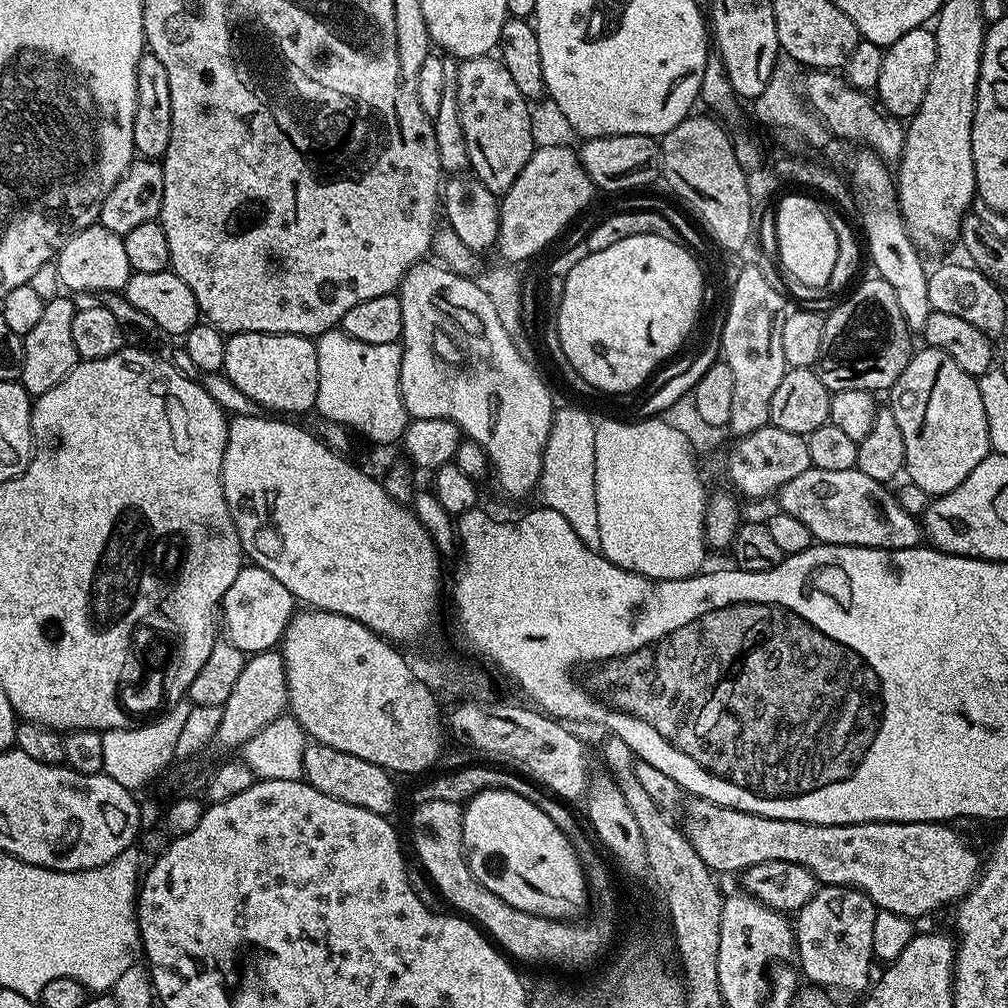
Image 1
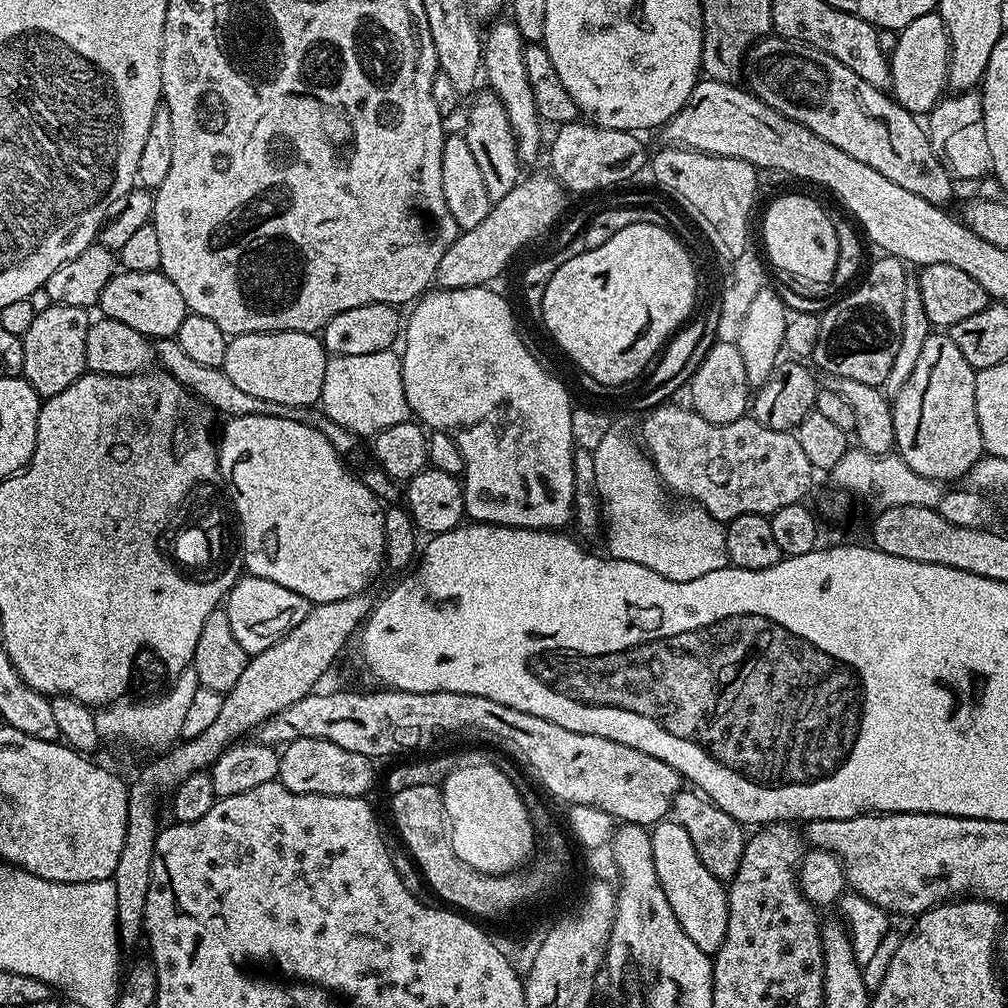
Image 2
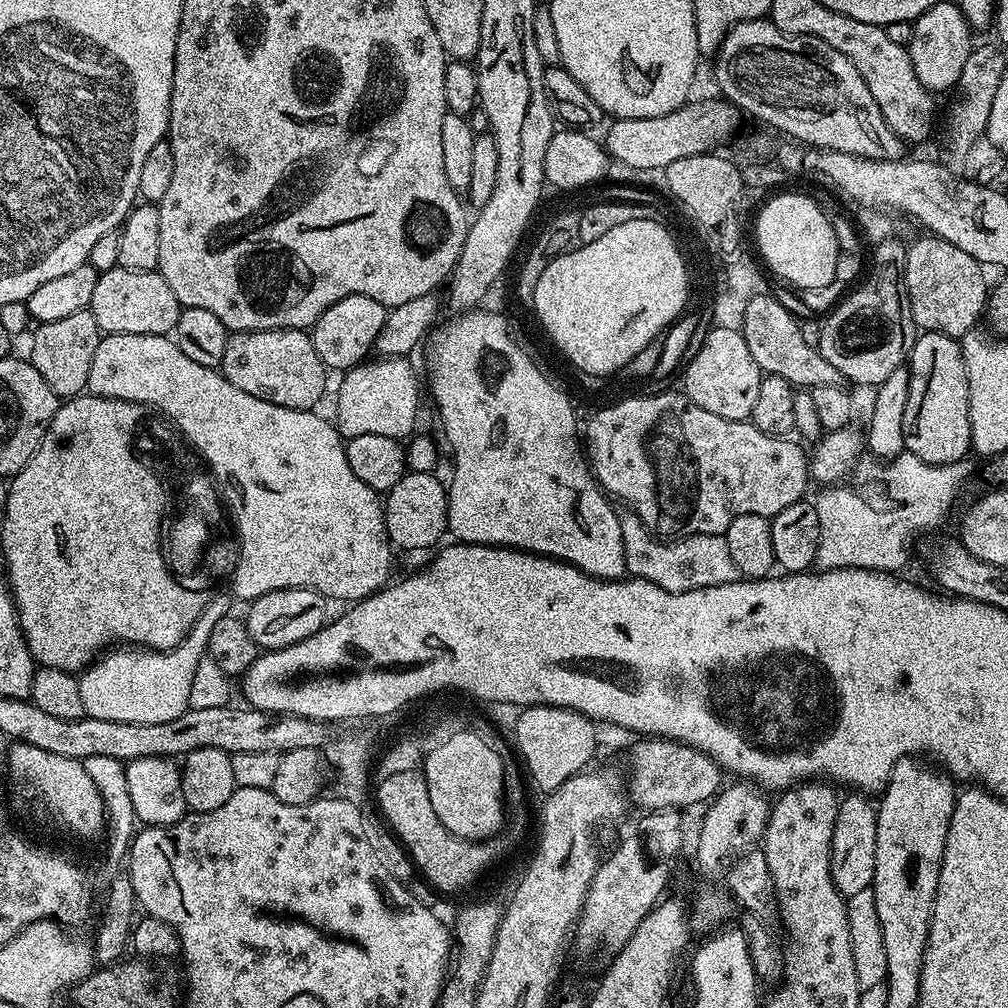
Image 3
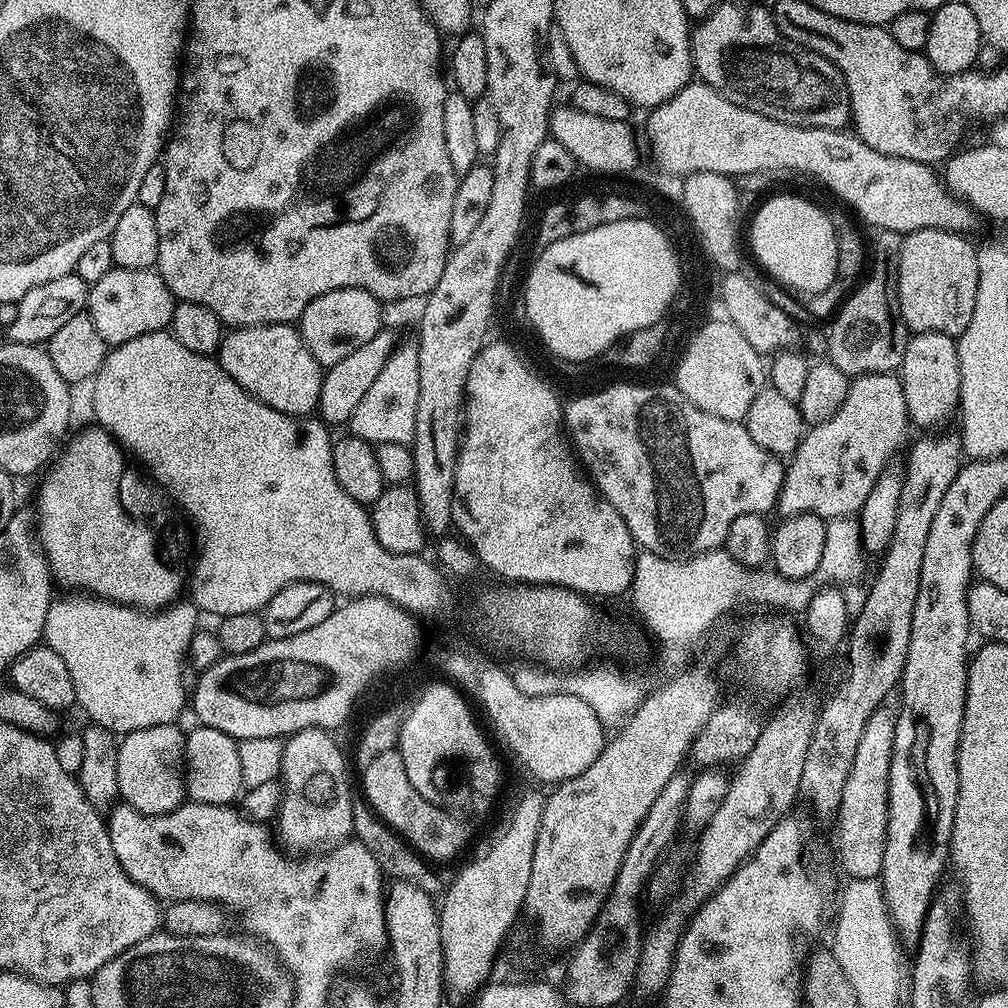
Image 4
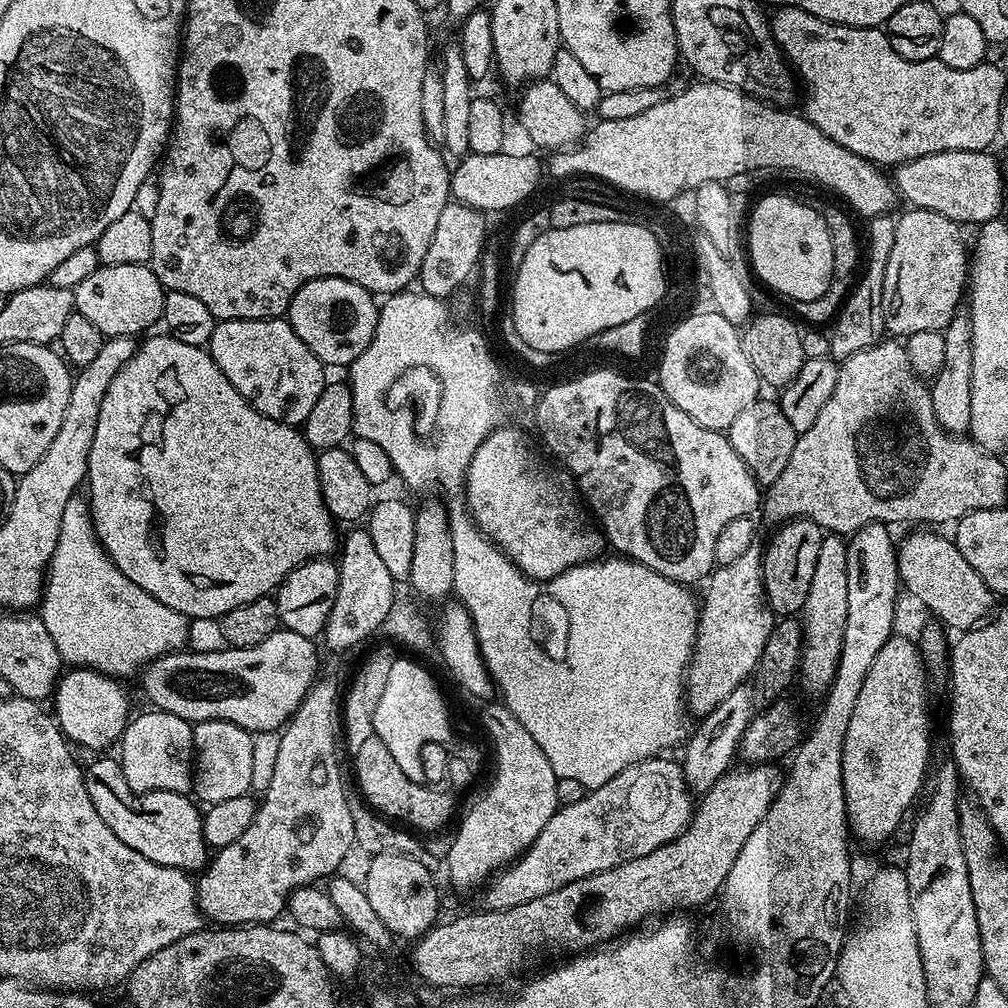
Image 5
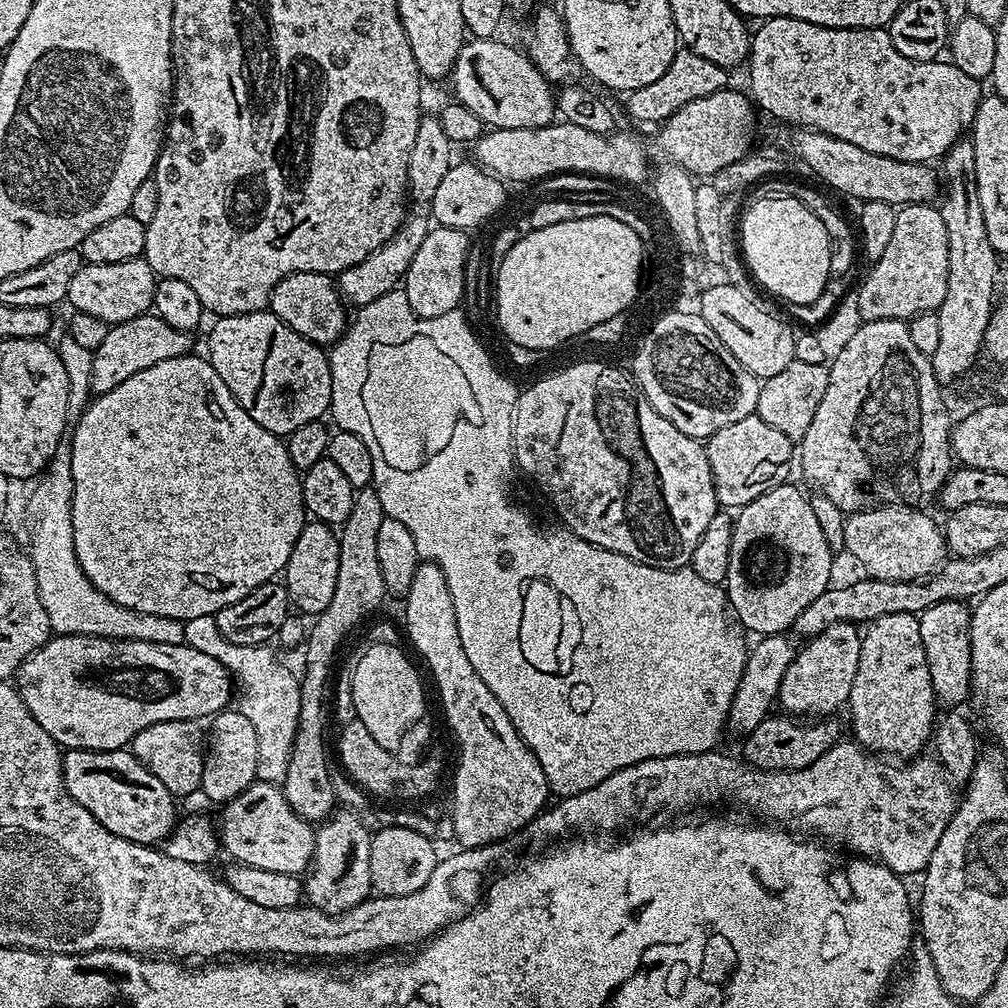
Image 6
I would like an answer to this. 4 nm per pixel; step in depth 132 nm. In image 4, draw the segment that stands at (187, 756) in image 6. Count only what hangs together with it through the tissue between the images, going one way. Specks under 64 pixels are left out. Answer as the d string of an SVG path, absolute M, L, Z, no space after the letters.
M176 724L129 732L119 741L119 799L142 814L161 816L185 803L185 729Z

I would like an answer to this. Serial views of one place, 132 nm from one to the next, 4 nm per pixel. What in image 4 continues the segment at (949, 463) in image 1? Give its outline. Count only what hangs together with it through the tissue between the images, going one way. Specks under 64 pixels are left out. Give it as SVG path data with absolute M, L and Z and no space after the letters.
M917 332L906 346L898 375L906 394L908 419L920 430L936 430L943 420L953 419L960 407L960 363L956 340L941 332Z

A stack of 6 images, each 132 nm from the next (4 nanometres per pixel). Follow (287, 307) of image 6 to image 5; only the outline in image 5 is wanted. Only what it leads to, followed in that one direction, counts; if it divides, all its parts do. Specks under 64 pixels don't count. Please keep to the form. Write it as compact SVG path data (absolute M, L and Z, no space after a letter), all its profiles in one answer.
M318 278L306 282L294 294L286 313L288 324L326 366L350 366L370 346L376 333L380 309L373 293L346 278Z

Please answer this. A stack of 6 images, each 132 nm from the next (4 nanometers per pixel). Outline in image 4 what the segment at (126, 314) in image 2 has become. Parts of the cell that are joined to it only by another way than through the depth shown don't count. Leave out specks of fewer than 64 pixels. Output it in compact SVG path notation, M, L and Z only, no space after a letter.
M113 266L103 278L88 289L86 311L98 334L109 346L125 344L151 332L163 332L172 323L177 301L160 273L143 268L126 270Z

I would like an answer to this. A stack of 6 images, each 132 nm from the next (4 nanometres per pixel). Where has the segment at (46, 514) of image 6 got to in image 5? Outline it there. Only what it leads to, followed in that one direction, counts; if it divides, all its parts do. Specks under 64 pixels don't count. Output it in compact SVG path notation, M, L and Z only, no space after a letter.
M80 494L72 496L70 502L66 502L66 510L62 510L58 546L54 546L52 562L46 569L38 615L46 630L50 630L50 638L54 638L54 646L58 646L58 654L65 665L93 668L95 672L113 678L132 676L136 671L137 675L159 656L188 643L188 617L178 614L178 610L170 610L170 606L162 606L158 598L134 586L134 582L130 582L130 578L126 578L126 574L122 574L122 570L115 568L108 559L93 533L87 499Z

